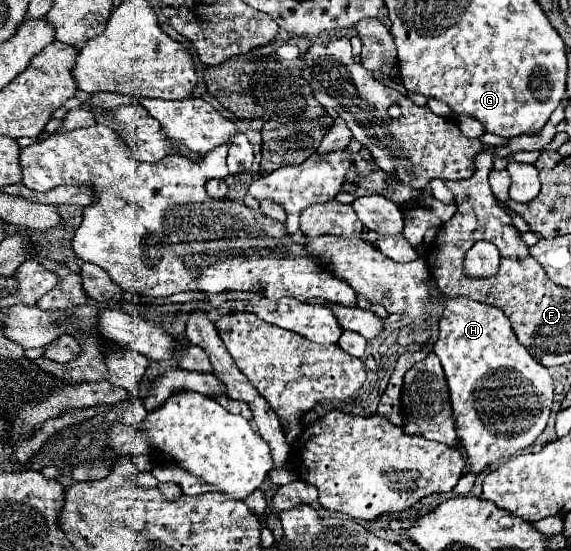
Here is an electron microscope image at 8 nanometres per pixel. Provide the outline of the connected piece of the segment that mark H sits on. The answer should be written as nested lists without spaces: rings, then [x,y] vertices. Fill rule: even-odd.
[[[443,299],[445,311],[439,319],[439,339],[435,341],[433,353],[441,359],[445,379],[449,385],[451,409],[455,419],[455,431],[459,445],[465,449],[467,473],[455,485],[455,493],[465,495],[471,491],[479,473],[491,463],[507,463],[517,451],[527,449],[545,429],[553,405],[553,381],[547,369],[537,363],[531,353],[517,341],[505,313],[493,305],[483,305],[471,299]]]

